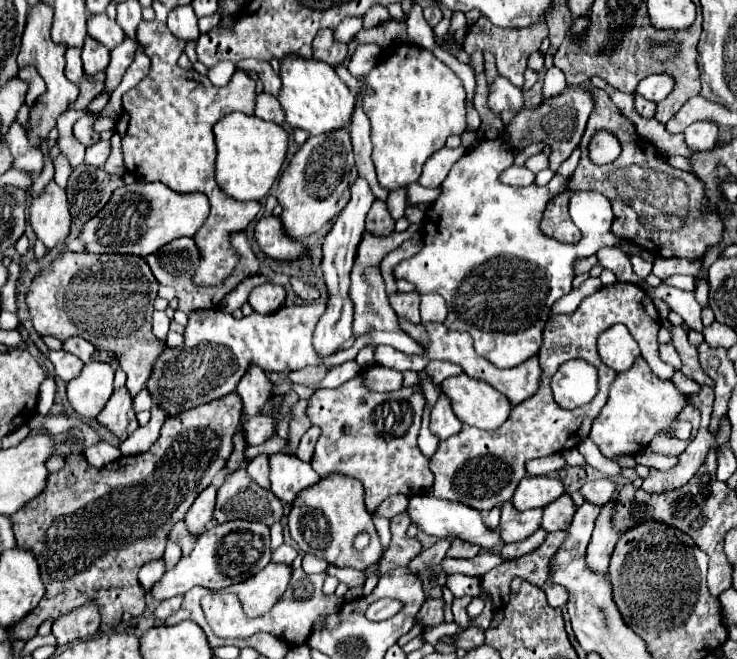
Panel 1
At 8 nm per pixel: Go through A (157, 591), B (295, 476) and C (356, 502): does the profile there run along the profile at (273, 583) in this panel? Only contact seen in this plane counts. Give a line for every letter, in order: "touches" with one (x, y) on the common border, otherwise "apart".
A: touches (249, 577)
B: apart
C: apart

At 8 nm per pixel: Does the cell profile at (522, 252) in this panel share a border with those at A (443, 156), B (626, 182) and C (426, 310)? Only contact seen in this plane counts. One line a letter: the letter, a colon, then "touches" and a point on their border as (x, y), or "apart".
A: touches (451, 168)
B: touches (554, 237)
C: touches (444, 300)

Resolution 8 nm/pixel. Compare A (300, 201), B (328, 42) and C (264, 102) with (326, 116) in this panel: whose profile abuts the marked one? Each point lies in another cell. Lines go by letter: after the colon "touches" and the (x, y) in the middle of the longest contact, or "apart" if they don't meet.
A: touches (329, 132)
B: touches (323, 61)
C: touches (281, 106)

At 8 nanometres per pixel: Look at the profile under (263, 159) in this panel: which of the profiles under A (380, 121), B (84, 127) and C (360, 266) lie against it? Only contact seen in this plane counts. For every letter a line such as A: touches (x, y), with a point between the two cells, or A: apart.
A: apart
B: apart
C: apart

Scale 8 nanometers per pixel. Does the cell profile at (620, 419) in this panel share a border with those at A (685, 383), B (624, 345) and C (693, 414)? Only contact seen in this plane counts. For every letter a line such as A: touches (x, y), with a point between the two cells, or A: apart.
A: touches (677, 387)
B: touches (630, 367)
C: touches (685, 421)

